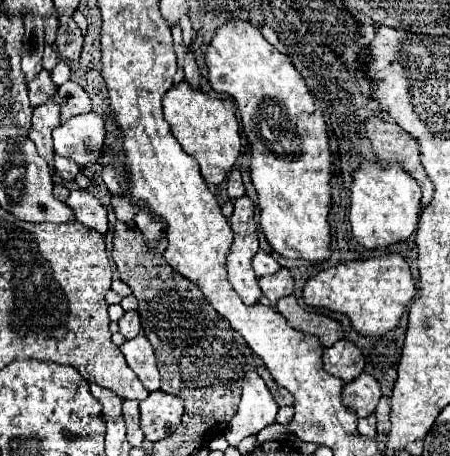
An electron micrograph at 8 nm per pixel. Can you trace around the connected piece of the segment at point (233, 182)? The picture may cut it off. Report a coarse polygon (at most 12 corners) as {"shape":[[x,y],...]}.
{"shape":[[241,172],[229,174],[227,194],[231,200],[245,194]]}

